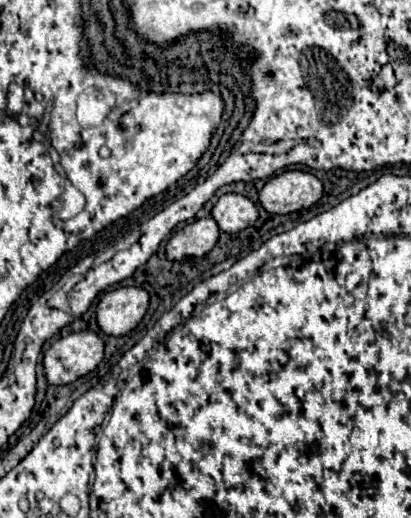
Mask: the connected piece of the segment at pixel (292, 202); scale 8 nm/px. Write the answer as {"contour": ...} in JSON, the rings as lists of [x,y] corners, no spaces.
{"contour":[[[284,171],[272,177],[260,191],[258,201],[268,213],[284,215],[312,207],[324,193],[322,181],[308,171]]]}

